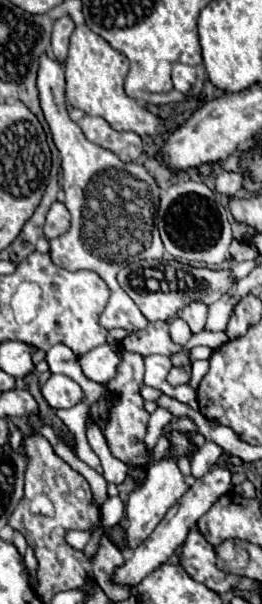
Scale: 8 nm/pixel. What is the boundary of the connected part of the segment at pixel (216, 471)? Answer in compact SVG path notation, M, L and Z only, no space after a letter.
M213 466L203 478L195 480L195 484L175 502L175 506L165 514L165 518L159 522L159 526L155 528L155 532L151 532L151 536L133 552L133 558L129 558L121 568L117 568L115 572L115 582L121 584L131 584L137 586L147 574L151 574L157 566L165 564L169 560L169 556L175 554L175 550L183 544L183 540L187 538L187 532L191 530L191 526L197 524L197 520L211 508L211 504L215 504L215 500L221 494L227 494L233 488L231 484L231 470L227 466Z

